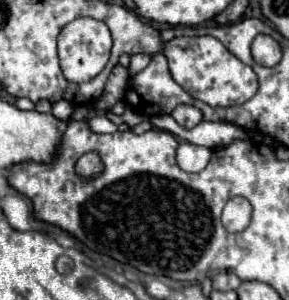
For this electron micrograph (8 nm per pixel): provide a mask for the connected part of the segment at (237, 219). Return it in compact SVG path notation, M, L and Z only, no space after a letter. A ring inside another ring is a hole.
M232 197L222 211L222 223L228 231L242 231L250 223L250 203L242 197Z

